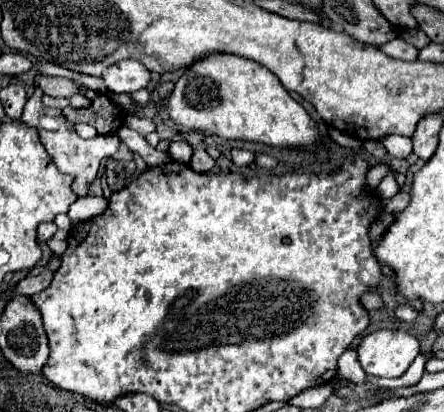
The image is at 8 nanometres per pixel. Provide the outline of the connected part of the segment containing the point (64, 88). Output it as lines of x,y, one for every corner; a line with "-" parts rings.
36,75
34,85
40,87
44,95
50,95
50,97
70,97
80,91
80,87
74,81
62,79
62,77
48,77
48,75

